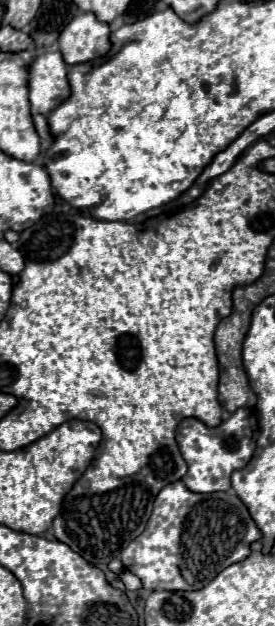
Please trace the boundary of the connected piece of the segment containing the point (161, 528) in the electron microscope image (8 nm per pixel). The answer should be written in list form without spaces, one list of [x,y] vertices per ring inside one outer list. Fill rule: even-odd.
[[[177,480],[157,494],[145,532],[121,552],[121,562],[127,570],[141,578],[145,590],[199,590],[209,584],[209,574],[215,578],[227,566],[245,560],[249,556],[249,544],[259,538],[259,528],[233,490],[197,494],[191,492],[181,480]]]

